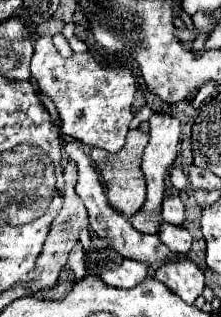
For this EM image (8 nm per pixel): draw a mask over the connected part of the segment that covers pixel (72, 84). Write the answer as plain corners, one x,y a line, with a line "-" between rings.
43,36
35,42
31,76
39,92
53,100
61,118
63,134
89,148
103,148
113,154
125,146
129,122
133,120
131,104
137,92
137,82
129,68
97,62
89,52
61,58
53,46
53,38

